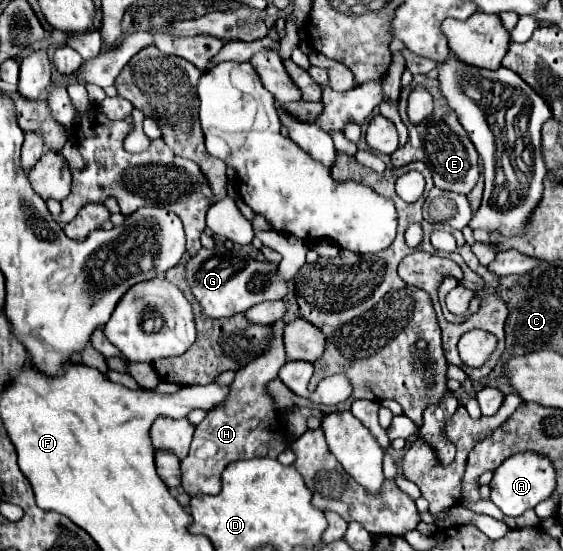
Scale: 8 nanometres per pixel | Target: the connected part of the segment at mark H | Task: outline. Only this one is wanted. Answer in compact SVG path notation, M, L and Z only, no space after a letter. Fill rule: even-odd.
M284 319L270 325L272 337L264 353L236 373L236 379L230 385L228 401L222 407L208 411L206 419L200 425L196 425L190 453L180 465L182 487L188 495L220 493L220 475L226 469L226 465L230 465L232 461L254 459L254 457L278 457L286 449L284 433L274 429L277 424L277 410L274 409L274 402L266 390L268 382L277 377L278 371L286 363L282 329L284 329Z

